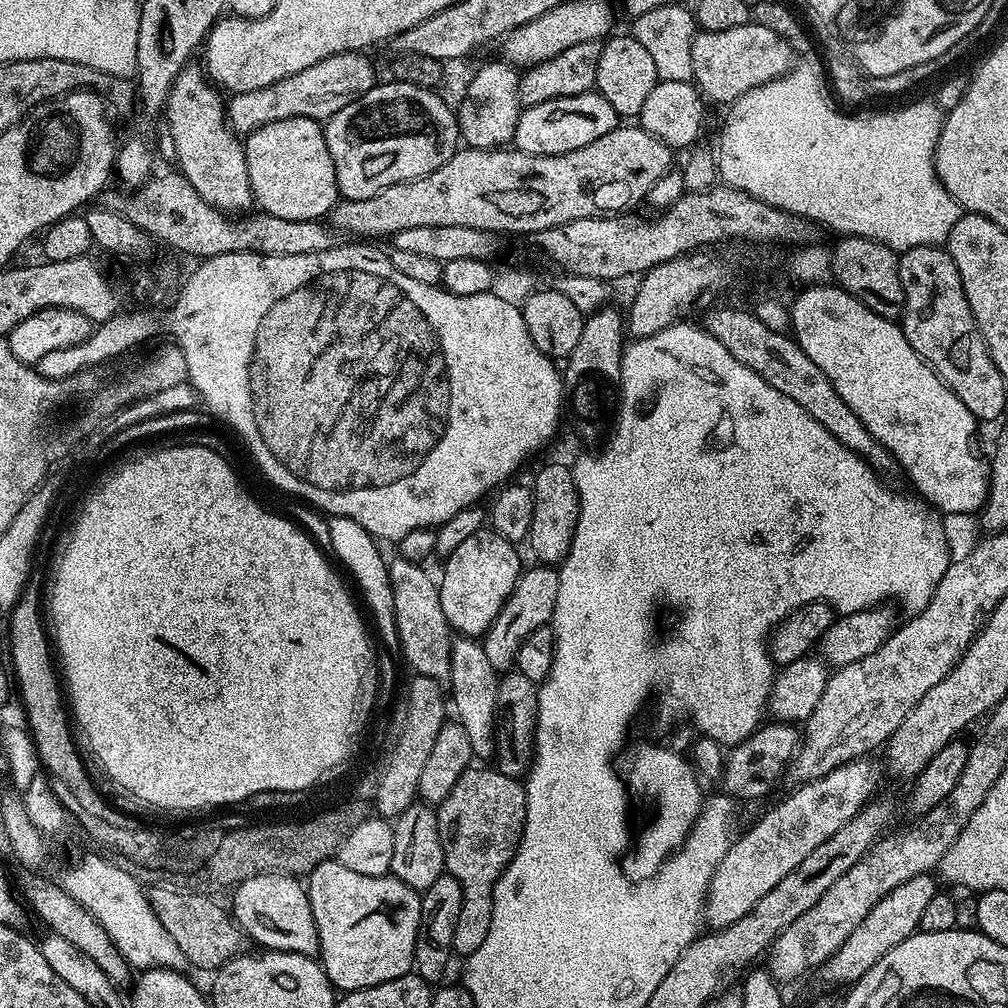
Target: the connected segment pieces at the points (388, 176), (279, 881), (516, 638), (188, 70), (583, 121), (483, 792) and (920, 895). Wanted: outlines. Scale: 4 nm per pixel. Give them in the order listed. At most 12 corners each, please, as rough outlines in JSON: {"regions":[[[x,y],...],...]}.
{"regions":[[[377,83],[323,125],[343,199],[461,143],[432,88]],[[263,872],[237,884],[230,915],[273,952],[320,950],[307,887]],[[521,571],[482,637],[497,673],[515,669],[522,642],[551,625],[560,574]],[[199,63],[170,90],[180,175],[210,206],[254,201],[241,137]],[[593,90],[524,108],[517,152],[557,156],[617,126]],[[469,766],[436,808],[462,886],[453,953],[486,942],[524,833],[515,776]],[[933,873],[890,890],[820,965],[851,986],[919,929]]]}

